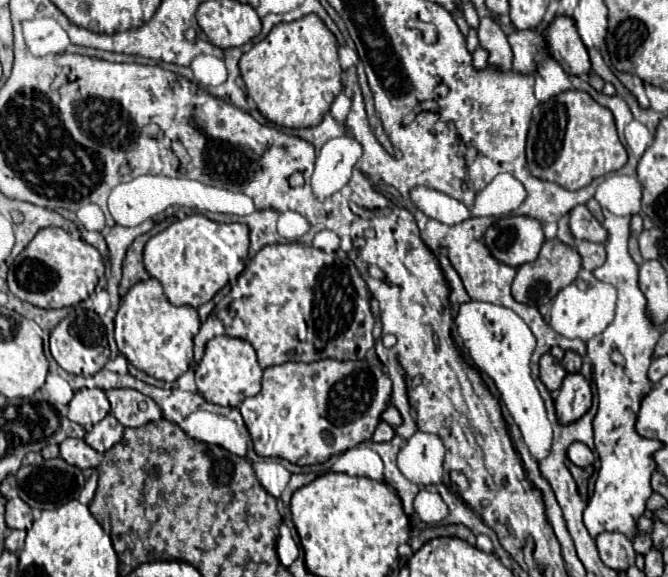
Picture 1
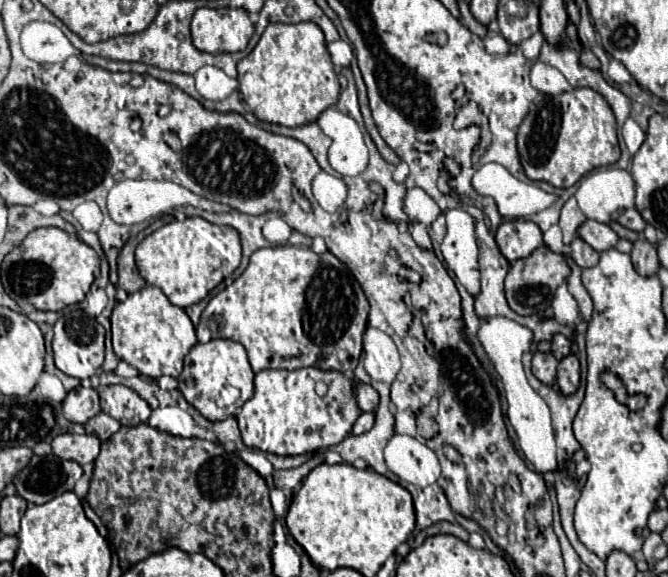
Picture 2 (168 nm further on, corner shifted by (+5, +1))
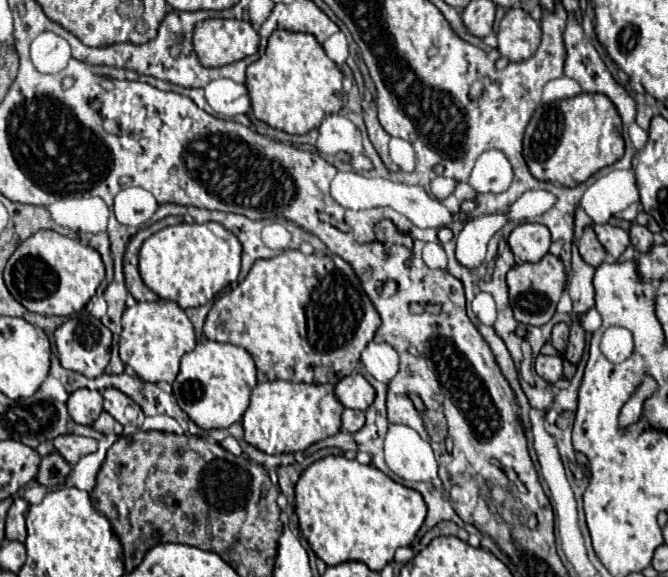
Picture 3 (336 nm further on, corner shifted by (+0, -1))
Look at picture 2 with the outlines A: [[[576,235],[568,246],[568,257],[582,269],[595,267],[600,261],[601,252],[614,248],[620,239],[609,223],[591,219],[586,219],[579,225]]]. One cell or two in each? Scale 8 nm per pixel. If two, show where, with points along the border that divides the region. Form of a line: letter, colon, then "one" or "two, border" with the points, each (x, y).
A: two, border (577, 237), (582, 238), (600, 253)

